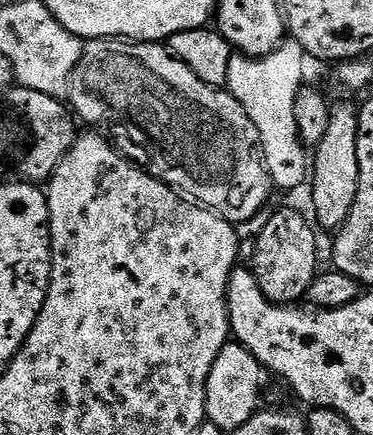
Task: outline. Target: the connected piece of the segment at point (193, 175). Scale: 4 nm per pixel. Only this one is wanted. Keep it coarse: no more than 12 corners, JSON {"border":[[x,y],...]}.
{"border":[[88,40],[76,118],[102,101],[149,172],[226,221],[273,194],[261,135],[166,44]]}

